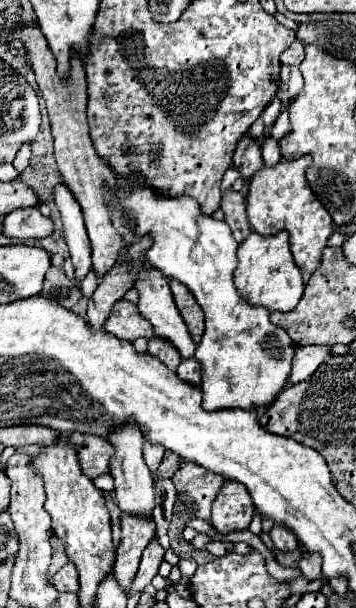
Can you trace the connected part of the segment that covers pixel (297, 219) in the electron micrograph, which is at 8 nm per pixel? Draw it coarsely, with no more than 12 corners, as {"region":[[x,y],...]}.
{"region":[[311,156],[251,178],[251,230],[287,230],[295,264],[319,266],[333,220],[307,184]]}

